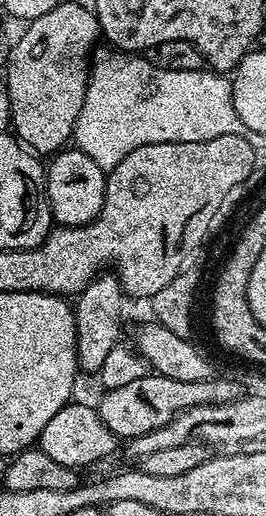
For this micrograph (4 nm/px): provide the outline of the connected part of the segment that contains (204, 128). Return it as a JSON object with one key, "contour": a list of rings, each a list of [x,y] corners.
{"contour":[[[112,51],[109,57],[98,61],[91,66],[88,75],[88,90],[76,120],[74,145],[90,155],[90,159],[94,159],[94,163],[106,171],[118,167],[118,163],[122,163],[130,151],[138,151],[138,147],[150,143],[205,141],[218,139],[218,135],[245,132],[242,119],[238,119],[238,111],[234,111],[232,83],[227,76],[207,68],[198,71],[166,71],[156,68],[147,56],[133,55],[127,51]]]}

